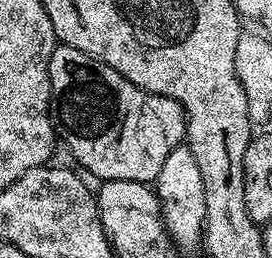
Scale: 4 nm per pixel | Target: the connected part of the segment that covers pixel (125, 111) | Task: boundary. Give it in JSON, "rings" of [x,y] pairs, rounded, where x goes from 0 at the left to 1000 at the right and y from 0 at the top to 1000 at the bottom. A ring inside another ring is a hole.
{"rings":[[[210,167],[176,283],[206,523],[327,686],[357,682],[368,705],[474,698],[555,717],[625,581],[680,554],[676,415],[654,391],[493,333],[434,271],[301,209],[301,194]]]}

